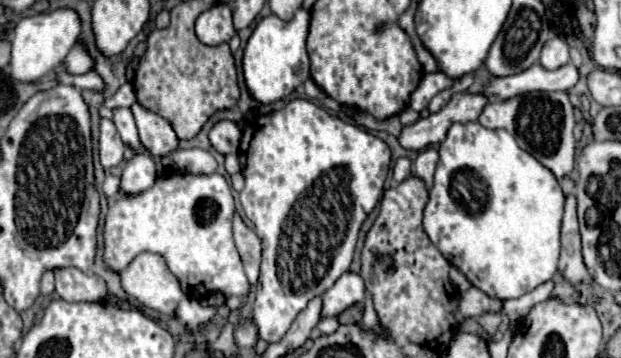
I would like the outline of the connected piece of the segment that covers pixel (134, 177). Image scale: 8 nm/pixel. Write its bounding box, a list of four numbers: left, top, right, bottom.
[120,152,156,194]

